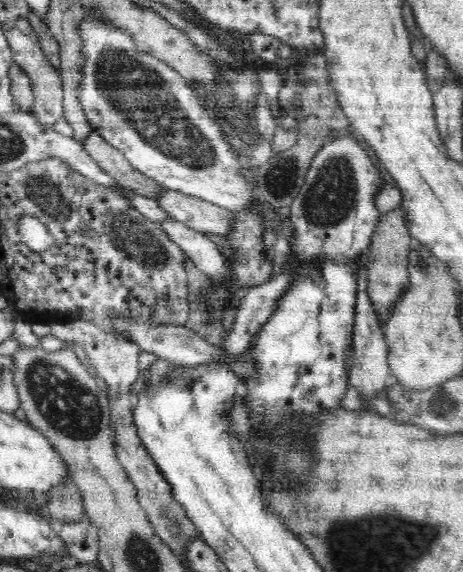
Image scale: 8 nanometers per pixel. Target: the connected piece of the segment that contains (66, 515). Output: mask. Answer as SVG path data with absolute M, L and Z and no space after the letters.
M70 477L50 492L48 510L48 515L56 524L79 522L86 513L81 500L81 491Z

